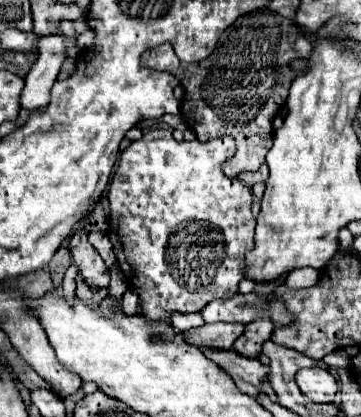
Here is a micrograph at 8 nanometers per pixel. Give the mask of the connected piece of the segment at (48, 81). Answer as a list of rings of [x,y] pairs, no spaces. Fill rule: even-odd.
[[[66,35],[42,37],[38,45],[38,61],[26,75],[26,85],[22,91],[22,107],[38,109],[46,107],[50,101],[50,87],[56,81],[56,75],[66,61],[68,41],[74,41]]]

